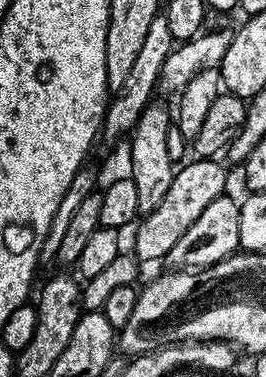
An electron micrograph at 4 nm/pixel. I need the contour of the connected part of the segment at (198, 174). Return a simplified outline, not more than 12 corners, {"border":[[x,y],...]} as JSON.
{"border":[[220,160],[174,172],[155,211],[136,222],[138,262],[160,262],[226,192]]}

